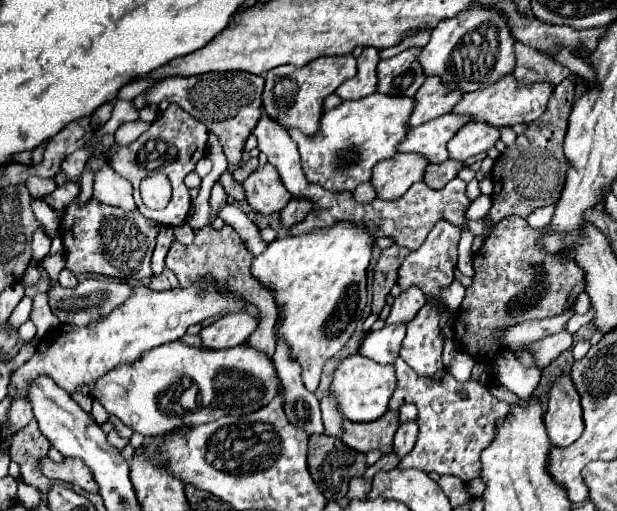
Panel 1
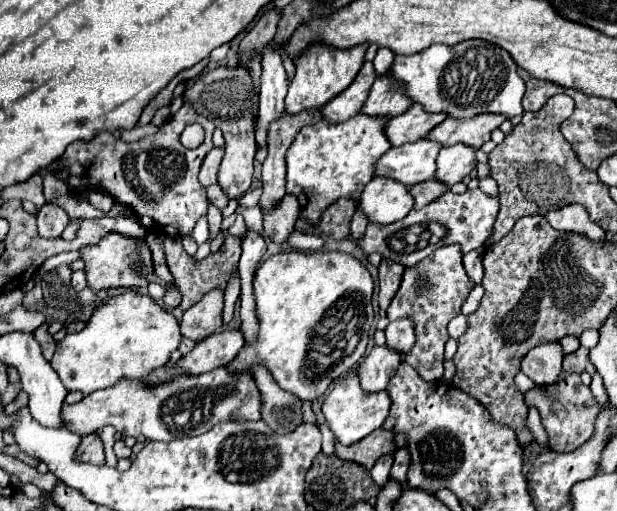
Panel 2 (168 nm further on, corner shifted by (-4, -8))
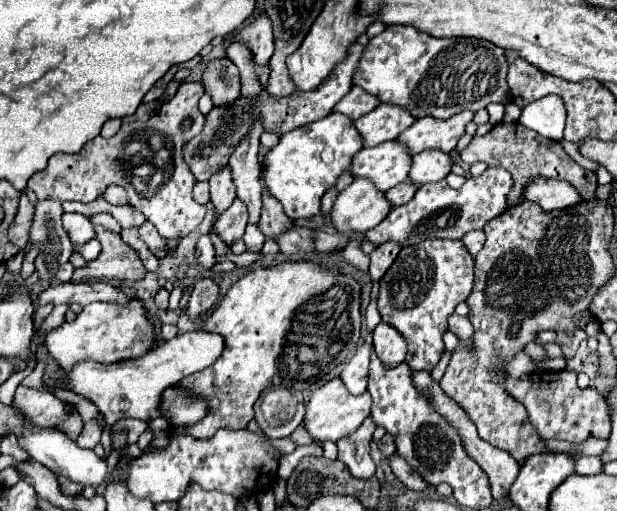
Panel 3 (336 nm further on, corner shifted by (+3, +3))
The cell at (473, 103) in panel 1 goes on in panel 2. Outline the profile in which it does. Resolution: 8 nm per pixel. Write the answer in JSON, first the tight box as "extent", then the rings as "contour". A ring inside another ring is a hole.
{"extent":[429,114,509,148],"contour":[[[477,114],[471,118],[449,118],[435,126],[429,132],[431,140],[441,142],[443,146],[453,146],[453,144],[471,144],[475,148],[481,148],[491,138],[491,132],[499,128],[505,120],[509,120],[505,114]]]}

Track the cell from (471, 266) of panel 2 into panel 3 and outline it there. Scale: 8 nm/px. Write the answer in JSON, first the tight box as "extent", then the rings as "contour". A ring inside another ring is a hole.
{"extent":[464,231,484,255],"contour":[[[470,231],[468,235],[464,235],[464,245],[466,245],[466,249],[472,253],[472,255],[476,255],[480,249],[482,249],[482,245],[484,245],[484,231]]]}

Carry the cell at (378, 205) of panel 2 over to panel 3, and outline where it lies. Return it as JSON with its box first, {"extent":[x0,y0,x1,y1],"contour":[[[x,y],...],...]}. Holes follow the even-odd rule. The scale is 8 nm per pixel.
{"extent":[330,179,392,233],"contour":[[[354,179],[334,201],[330,211],[332,227],[338,233],[366,233],[376,227],[392,205],[384,201],[384,193],[374,189],[368,179]]]}

